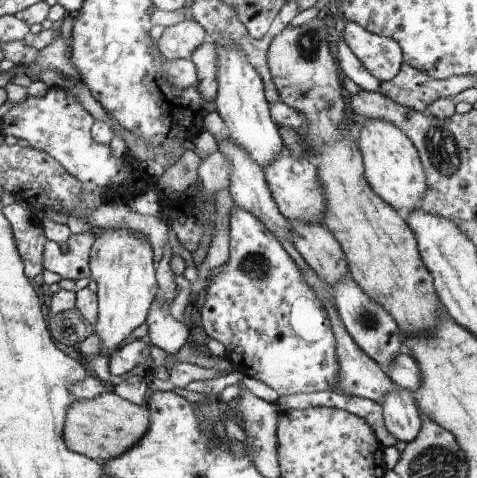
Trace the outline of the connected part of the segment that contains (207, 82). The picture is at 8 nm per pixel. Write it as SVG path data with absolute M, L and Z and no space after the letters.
M218 43L204 44L192 54L190 58L196 66L196 90L200 92L206 102L215 101L218 97L219 82L219 48Z

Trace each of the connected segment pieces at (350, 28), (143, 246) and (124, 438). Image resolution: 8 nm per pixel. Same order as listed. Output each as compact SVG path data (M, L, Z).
M348 21L343 38L364 68L381 82L391 81L403 68L403 50L394 39L373 34L355 21Z
M104 229L97 231L94 247L91 250L91 278L98 285L98 316L93 325L94 333L102 343L101 354L106 357L116 354L124 340L134 328L146 323L150 304L159 294L156 288L156 268L148 238L134 236L130 229Z
M111 388L102 395L90 400L76 399L75 405L68 410L68 436L66 446L87 458L108 462L132 450L151 428L150 412L144 406L138 406L120 398Z

